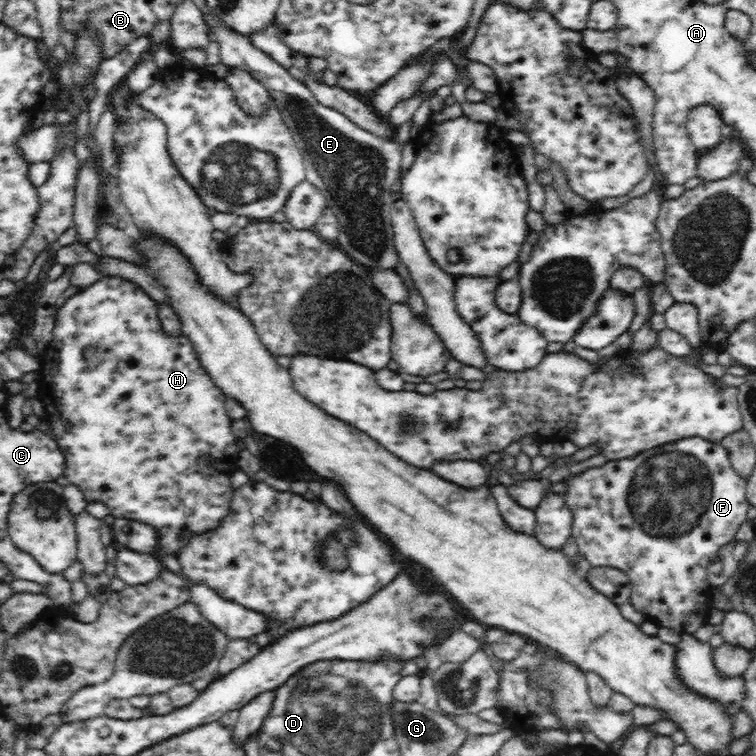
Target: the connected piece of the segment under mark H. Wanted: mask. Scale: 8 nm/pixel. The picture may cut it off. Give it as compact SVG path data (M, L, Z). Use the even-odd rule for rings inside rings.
M103 276L88 288L80 289L69 297L66 302L54 314L52 342L40 356L39 373L42 377L42 393L39 399L44 403L48 424L52 436L64 453L66 468L64 476L75 484L83 492L87 502L103 502L110 509L109 514L115 518L124 517L130 520L146 523L156 529L159 535L160 549L157 556L177 555L183 543L180 537L184 530L189 530L192 535L200 535L204 531L214 530L229 513L232 495L235 489L232 487L230 477L239 469L239 453L236 443L238 439L232 433L232 420L228 416L225 402L227 396L218 388L205 368L200 364L199 358L193 349L188 337L180 335L172 337L166 334L158 315L156 314L158 302L156 302L142 287L135 282L130 282L119 276ZM86 348L92 348L96 353L93 359L83 359Z

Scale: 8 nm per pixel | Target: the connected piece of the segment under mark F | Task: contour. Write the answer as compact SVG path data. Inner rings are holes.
M699 436L692 438L682 438L676 442L668 442L662 446L656 446L650 450L644 450L632 458L622 458L622 460L606 460L600 467L592 467L584 470L583 473L564 479L567 482L567 493L564 495L567 507L572 511L573 524L571 537L575 539L582 557L584 557L592 567L612 567L619 569L628 577L631 589L631 604L644 614L644 619L648 622L655 622L656 626L669 627L679 633L692 635L698 627L707 624L710 608L713 607L713 589L708 583L708 566L712 557L716 555L722 546L728 545L735 540L738 528L746 522L746 512L748 512L749 502L746 496L747 480L740 476L729 461L728 451L721 443L708 442Z

